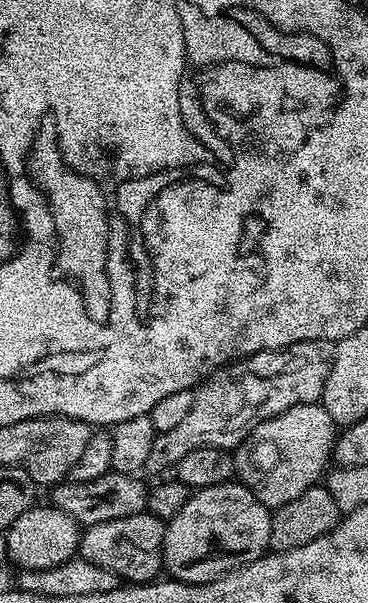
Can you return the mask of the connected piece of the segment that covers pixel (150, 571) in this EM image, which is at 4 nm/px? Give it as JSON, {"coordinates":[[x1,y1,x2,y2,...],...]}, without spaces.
{"coordinates":[[149,511,128,515,128,519,112,519,108,523,89,526,80,537,80,555,88,563,96,563,96,567,112,571,123,582,150,583,164,569,162,544,165,534,164,522]]}

